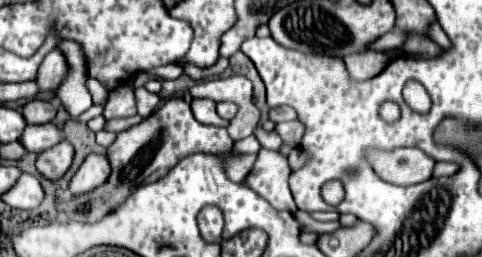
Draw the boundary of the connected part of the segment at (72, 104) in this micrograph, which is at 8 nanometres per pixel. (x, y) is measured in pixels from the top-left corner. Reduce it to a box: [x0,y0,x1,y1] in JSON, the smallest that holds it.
[54,40,92,118]

